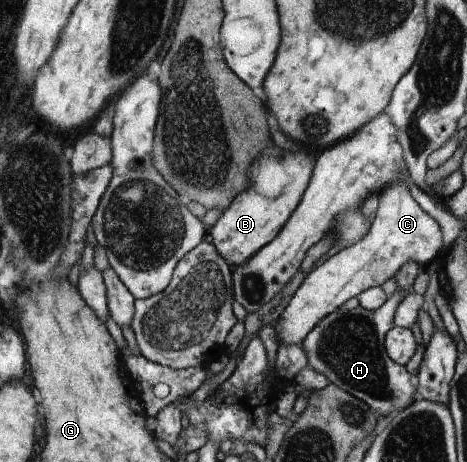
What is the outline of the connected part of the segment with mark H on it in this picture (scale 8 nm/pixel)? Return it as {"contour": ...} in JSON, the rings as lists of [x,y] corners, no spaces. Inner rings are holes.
{"contour":[[[396,290],[381,308],[374,311],[366,309],[361,304],[354,309],[337,309],[320,320],[301,346],[305,351],[308,366],[323,373],[329,382],[337,384],[343,391],[364,400],[379,414],[379,418],[393,417],[418,397],[416,378],[409,373],[405,365],[400,365],[391,358],[386,347],[386,336],[395,327],[395,310],[404,297],[402,291]]]}

